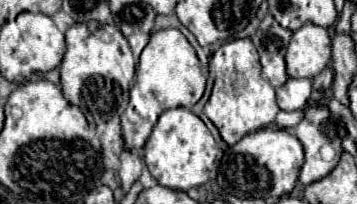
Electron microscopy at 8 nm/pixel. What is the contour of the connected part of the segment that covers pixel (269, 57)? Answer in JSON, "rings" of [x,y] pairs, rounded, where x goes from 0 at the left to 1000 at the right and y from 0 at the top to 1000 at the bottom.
{"rings":[[[765,108],[754,147],[720,147],[714,176],[703,186],[731,275],[731,373],[765,431],[793,422],[810,382],[798,353],[798,265],[815,176],[821,176],[815,147],[782,127],[782,108]]]}

